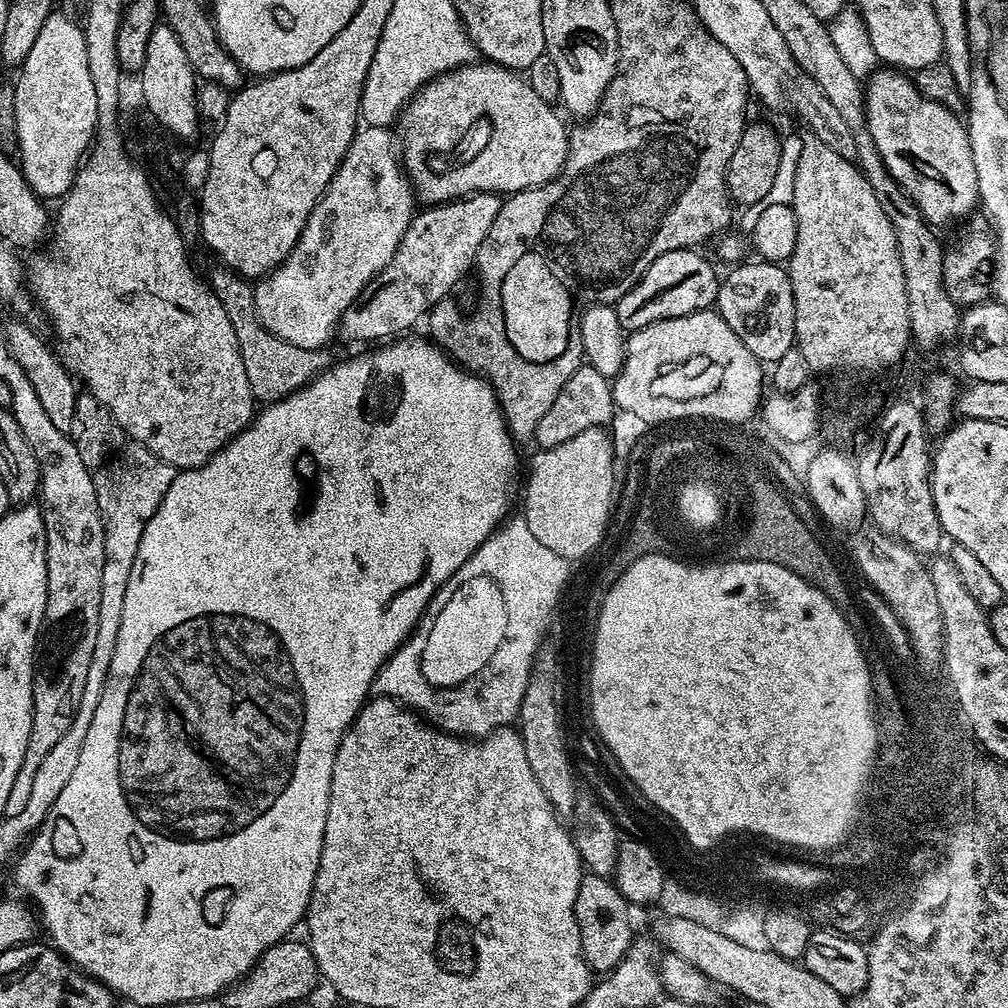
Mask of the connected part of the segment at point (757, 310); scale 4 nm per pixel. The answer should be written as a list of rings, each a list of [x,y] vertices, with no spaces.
[[[753,260],[735,265],[735,268],[726,278],[721,279],[719,293],[716,296],[715,307],[720,316],[742,338],[746,350],[754,354],[765,365],[772,366],[786,350],[790,350],[796,343],[796,331],[794,330],[794,296],[793,287],[787,269],[776,262]]]

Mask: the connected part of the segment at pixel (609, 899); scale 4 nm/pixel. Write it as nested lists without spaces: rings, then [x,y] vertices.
[[[584,874],[580,877],[578,898],[574,898],[574,918],[578,922],[578,938],[582,938],[582,954],[596,974],[607,974],[619,966],[632,945],[632,912],[628,899],[606,876]]]

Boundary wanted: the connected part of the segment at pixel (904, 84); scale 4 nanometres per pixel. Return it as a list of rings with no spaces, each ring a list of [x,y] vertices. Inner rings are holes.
[[[877,70],[867,77],[864,88],[864,119],[878,154],[892,177],[916,202],[925,222],[933,226],[952,224],[963,216],[971,217],[980,199],[978,170],[974,168],[974,154],[970,150],[970,138],[965,121],[949,105],[931,100],[919,91],[911,75],[900,70]]]

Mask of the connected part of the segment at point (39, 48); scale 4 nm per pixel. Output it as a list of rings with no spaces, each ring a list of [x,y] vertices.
[[[53,10],[42,26],[42,34],[34,42],[30,54],[26,54],[24,63],[19,65],[20,77],[15,77],[14,118],[18,118],[16,143],[18,145],[18,167],[24,173],[26,182],[32,191],[41,198],[56,196],[63,198],[72,189],[76,173],[89,151],[96,135],[98,101],[94,85],[87,69],[87,42],[84,29],[77,25],[66,13]]]

